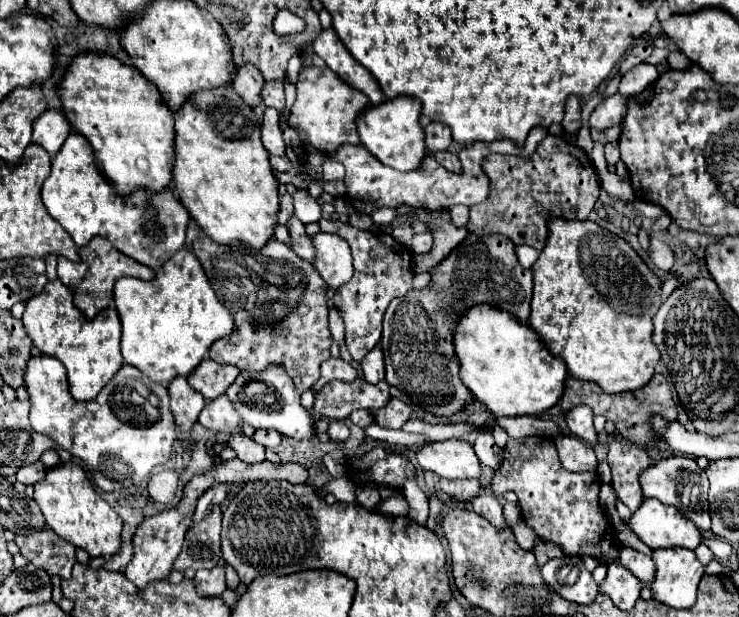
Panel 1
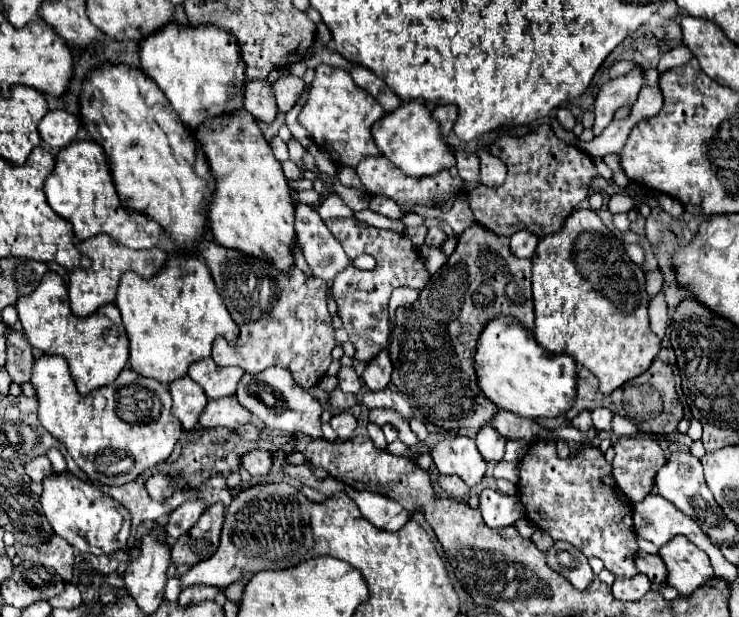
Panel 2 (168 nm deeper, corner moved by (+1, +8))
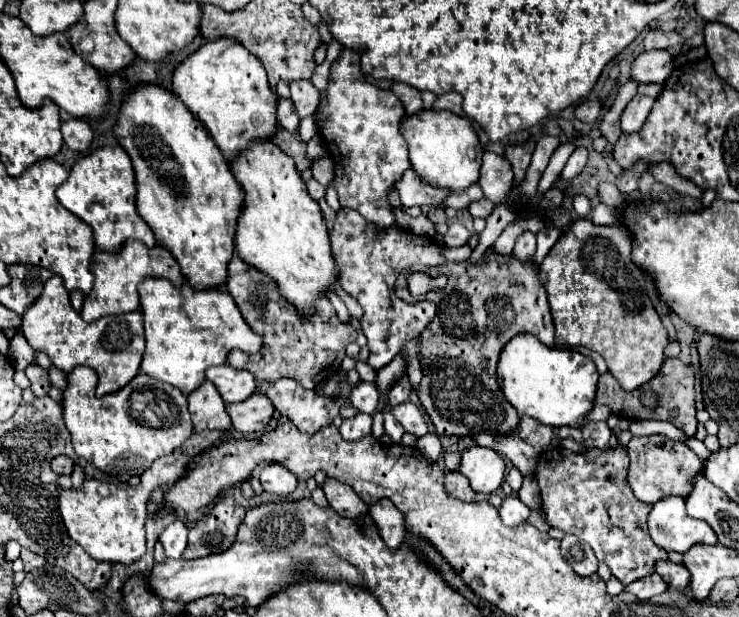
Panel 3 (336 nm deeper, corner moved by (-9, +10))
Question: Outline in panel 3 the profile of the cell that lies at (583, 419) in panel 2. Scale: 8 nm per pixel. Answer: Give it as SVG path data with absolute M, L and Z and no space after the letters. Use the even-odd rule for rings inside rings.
M602 421L602 423L588 423L582 427L582 435L584 435L584 445L586 447L600 447L600 449L608 449L608 439L612 435L610 427Z

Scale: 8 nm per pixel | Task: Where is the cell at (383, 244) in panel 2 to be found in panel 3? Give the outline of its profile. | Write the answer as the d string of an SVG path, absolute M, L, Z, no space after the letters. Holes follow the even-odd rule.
M340 209L336 213L332 227L332 253L344 291L350 293L364 309L360 325L368 339L368 365L378 371L400 353L404 341L418 337L418 333L436 315L436 305L428 299L406 303L396 297L394 283L398 275L414 265L438 267L444 263L444 257L438 253L438 247L436 243L432 243L430 237L416 235L398 225L392 225L386 231L378 229L378 225L366 221L360 213L354 213L352 209Z

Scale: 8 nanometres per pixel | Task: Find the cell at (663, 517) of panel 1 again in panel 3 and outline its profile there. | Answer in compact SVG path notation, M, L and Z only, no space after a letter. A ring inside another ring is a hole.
M674 495L652 505L648 515L648 531L654 543L664 551L686 553L694 543L718 543L710 525L702 519L686 515L684 499Z

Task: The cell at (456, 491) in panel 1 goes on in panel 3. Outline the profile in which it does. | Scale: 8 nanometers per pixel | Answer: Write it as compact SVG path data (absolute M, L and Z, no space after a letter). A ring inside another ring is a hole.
M458 471L446 473L446 483L444 483L444 487L446 487L446 491L448 491L452 497L462 499L462 501L474 501L474 497L476 497L476 493L474 493L474 489L470 487L468 479L466 479L462 473L458 473Z

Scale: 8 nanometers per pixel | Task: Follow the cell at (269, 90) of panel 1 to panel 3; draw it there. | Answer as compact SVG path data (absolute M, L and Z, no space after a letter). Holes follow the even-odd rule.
M306 79L290 81L290 93L292 93L290 99L294 101L294 109L300 119L310 117L314 113L314 109L318 107L320 93L310 81L306 81Z

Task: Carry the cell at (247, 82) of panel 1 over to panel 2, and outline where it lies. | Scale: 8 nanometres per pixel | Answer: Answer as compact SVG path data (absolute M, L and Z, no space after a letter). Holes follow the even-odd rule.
M246 81L244 91L244 109L256 119L270 125L276 115L278 107L274 101L274 91L268 81Z

